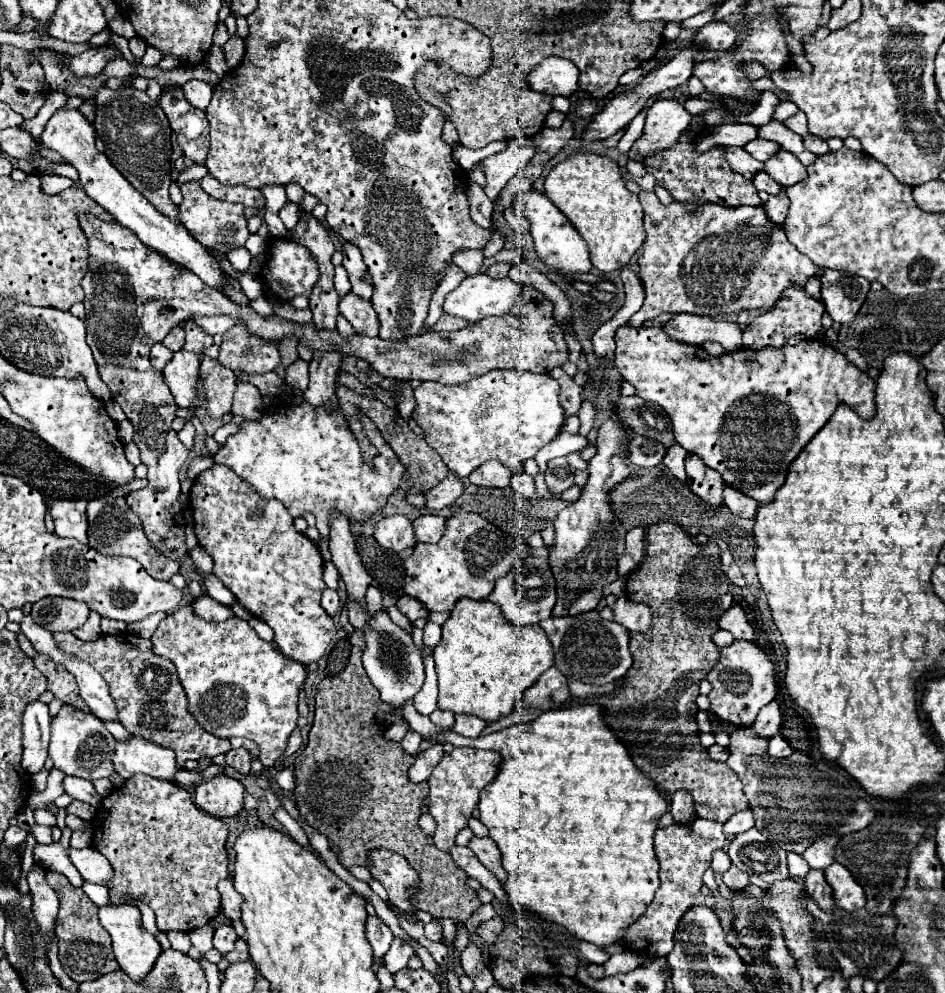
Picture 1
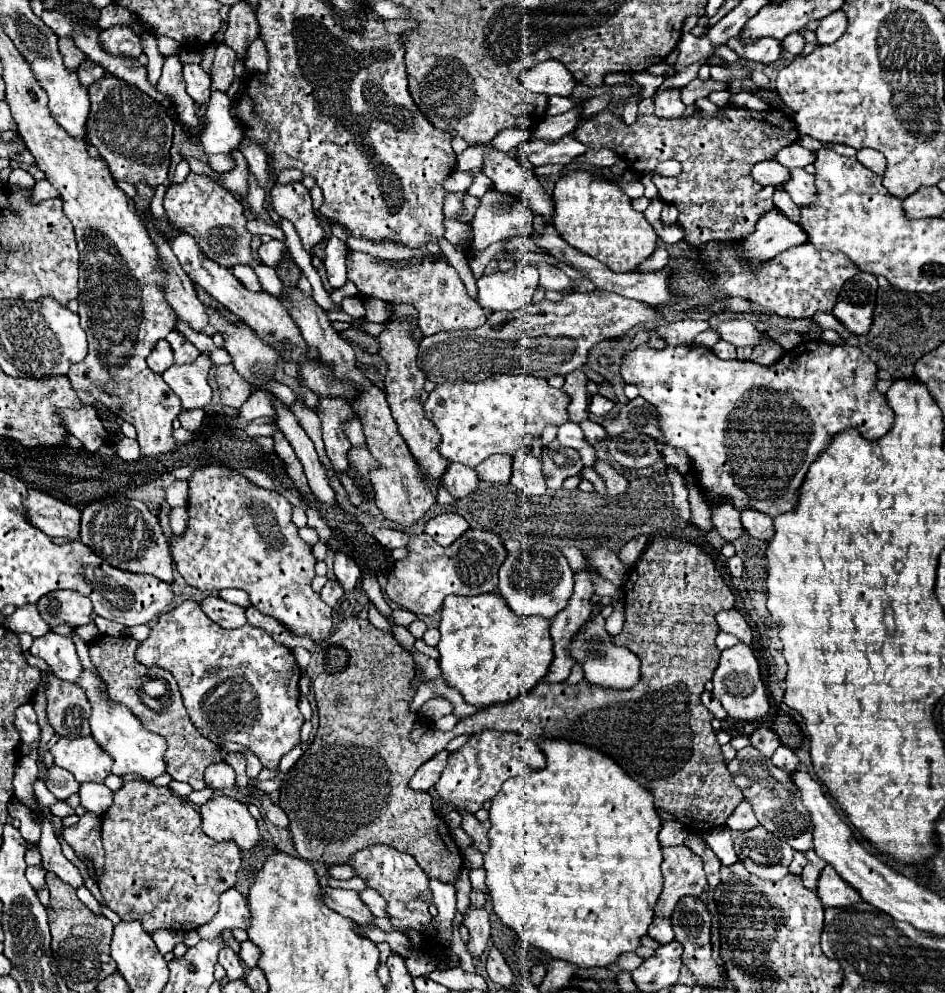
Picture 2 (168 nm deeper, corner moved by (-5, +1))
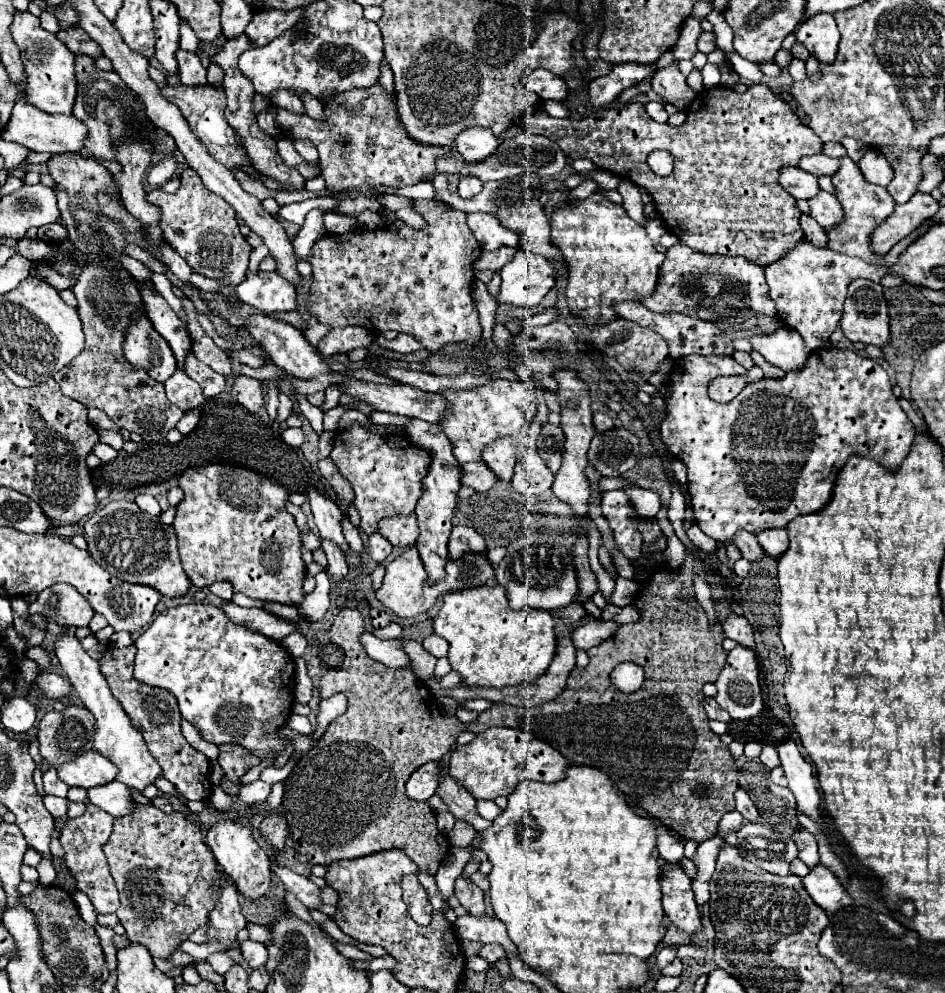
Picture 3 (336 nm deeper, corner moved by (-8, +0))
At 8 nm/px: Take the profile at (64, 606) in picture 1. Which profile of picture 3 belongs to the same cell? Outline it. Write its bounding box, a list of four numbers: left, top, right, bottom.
[30,584,94,626]

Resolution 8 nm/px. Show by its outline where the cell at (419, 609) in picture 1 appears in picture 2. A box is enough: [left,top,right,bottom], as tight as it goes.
[389,609,417,625]

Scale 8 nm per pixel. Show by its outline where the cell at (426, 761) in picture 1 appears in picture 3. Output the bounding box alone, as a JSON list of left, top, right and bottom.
[406,762,440,800]

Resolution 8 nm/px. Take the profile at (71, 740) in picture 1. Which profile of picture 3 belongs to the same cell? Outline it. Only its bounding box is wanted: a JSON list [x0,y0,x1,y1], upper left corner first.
[58,750,118,790]

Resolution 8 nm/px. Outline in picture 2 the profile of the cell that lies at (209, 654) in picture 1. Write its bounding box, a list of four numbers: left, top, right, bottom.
[135,601,303,769]

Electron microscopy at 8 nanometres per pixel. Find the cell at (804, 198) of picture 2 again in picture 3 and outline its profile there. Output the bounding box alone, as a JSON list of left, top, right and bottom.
[808,190,842,228]

